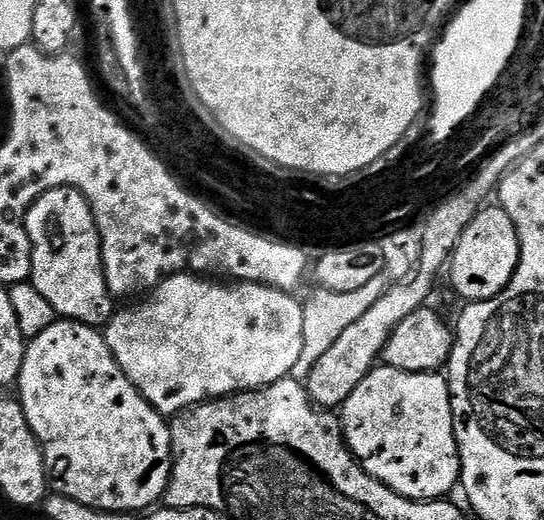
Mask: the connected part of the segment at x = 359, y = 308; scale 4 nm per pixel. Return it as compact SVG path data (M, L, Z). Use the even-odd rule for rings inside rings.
M384 275L371 278L371 282L366 282L359 290L332 292L318 287L317 292L310 294L309 301L305 300L303 304L303 351L299 354L295 366L292 367L290 379L306 381L317 360L330 349L337 338L342 336L343 330L347 330L347 326L359 322L359 318L363 318L363 314L367 314L367 310L371 310L371 306L375 306L375 302L379 302L379 298L385 293L387 287L385 279Z

